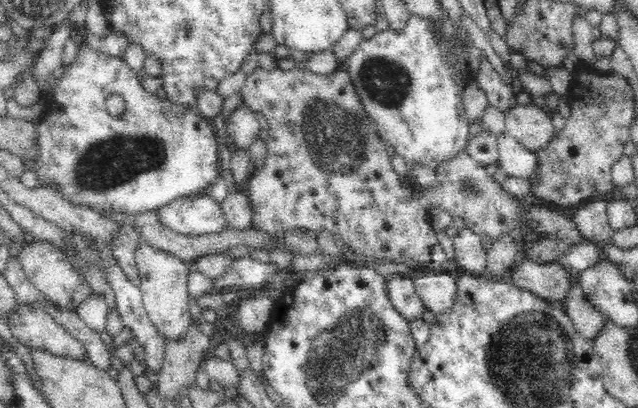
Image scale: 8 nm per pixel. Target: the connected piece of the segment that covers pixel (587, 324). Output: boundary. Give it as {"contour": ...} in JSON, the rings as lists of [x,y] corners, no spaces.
{"contour":[[[567,265],[562,266],[571,274],[571,289],[564,298],[564,311],[569,315],[572,323],[576,326],[577,332],[585,338],[593,339],[603,330],[606,319],[588,300],[581,288],[581,283],[577,278],[578,271]]]}

